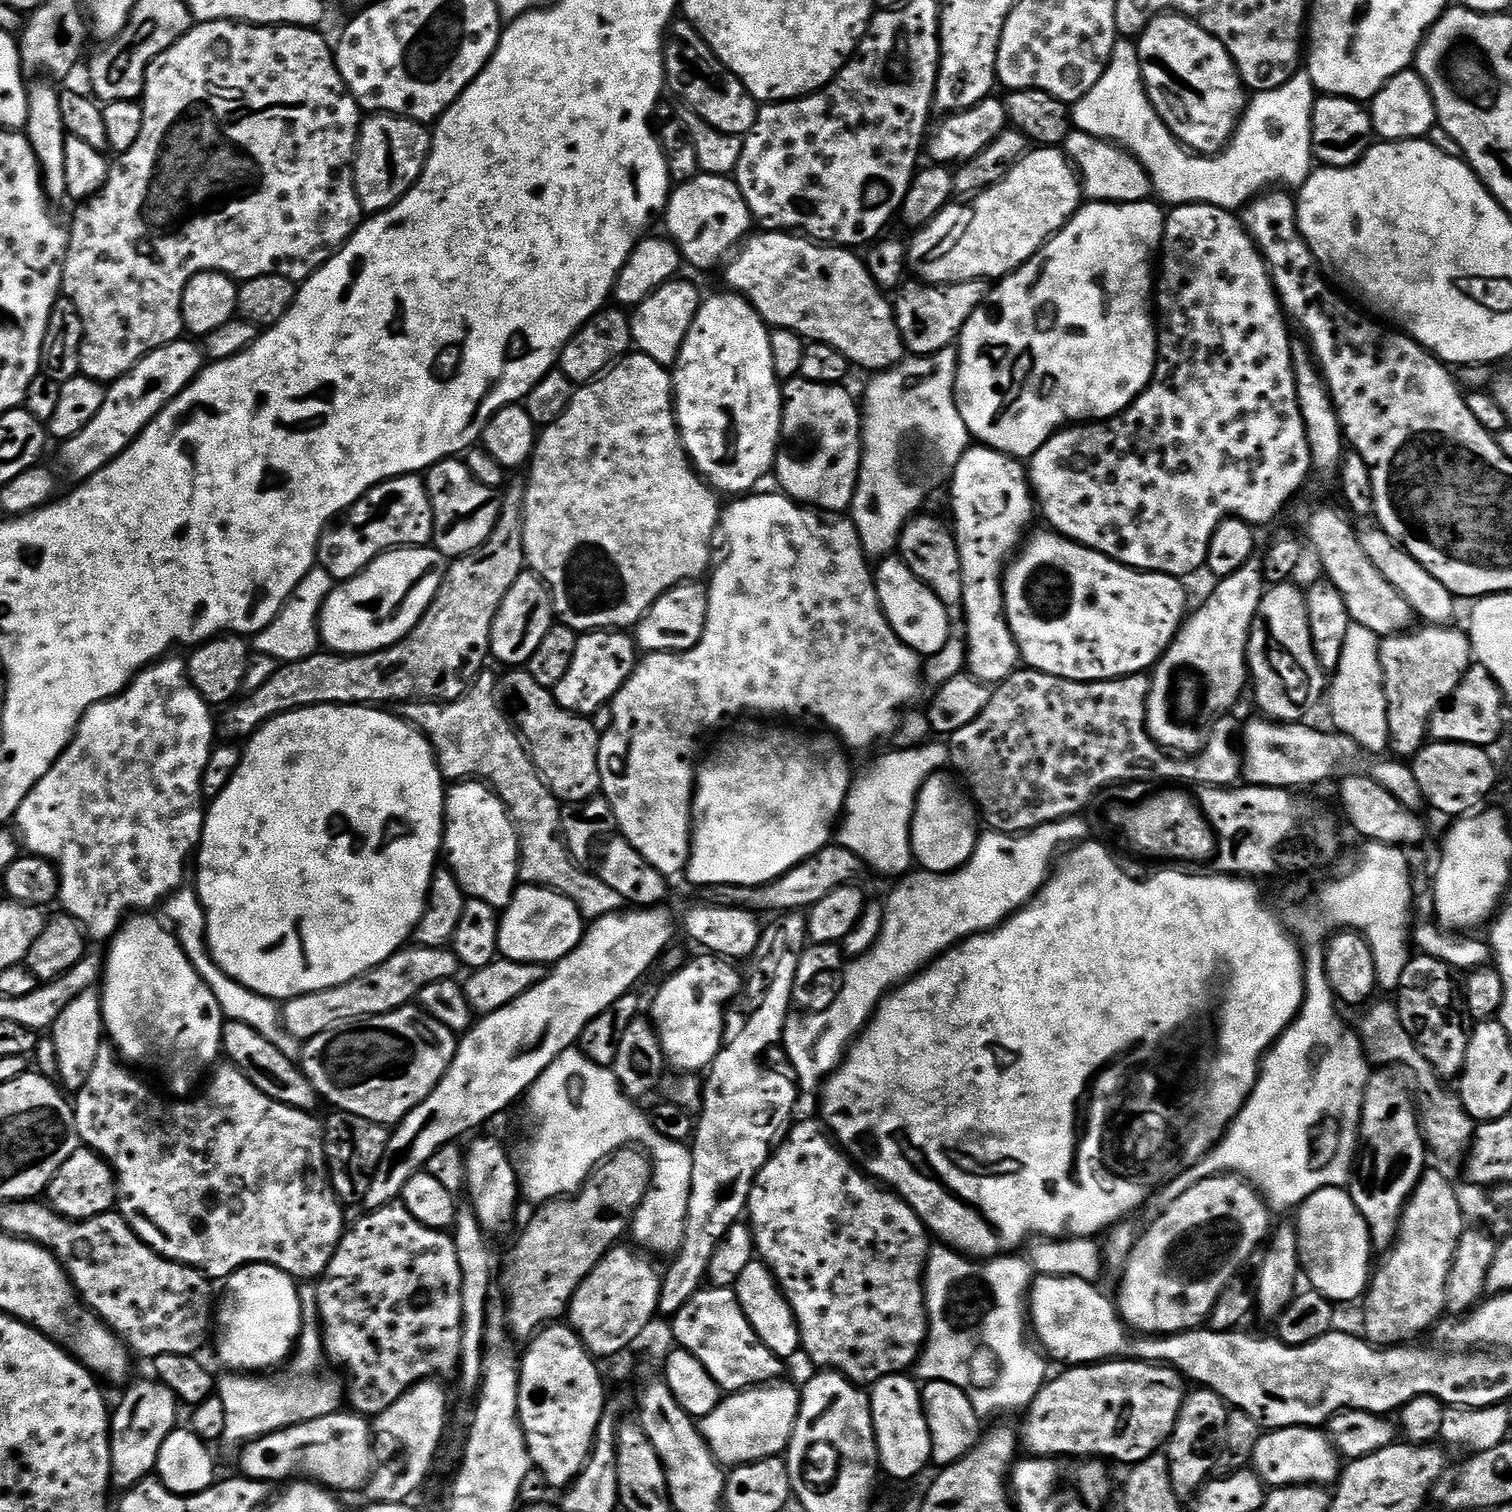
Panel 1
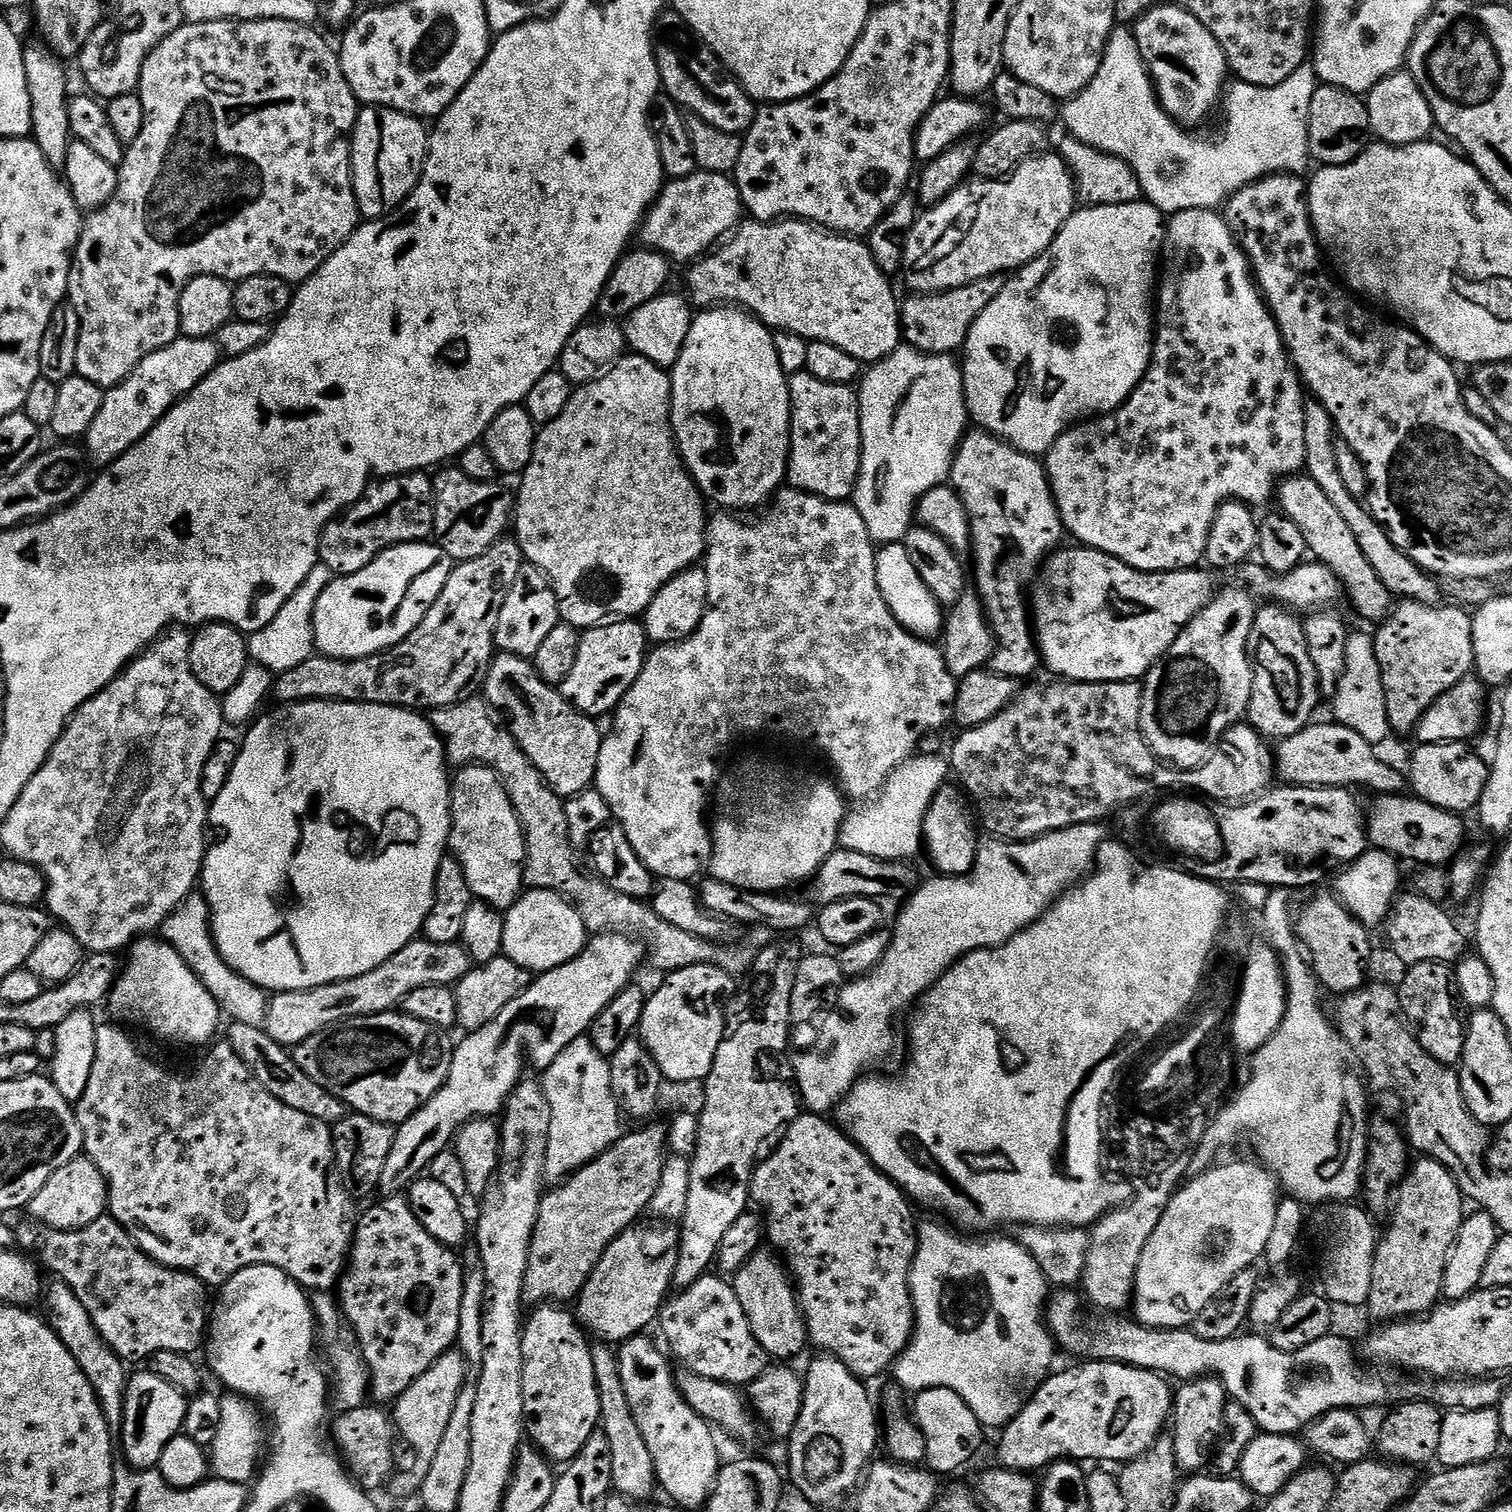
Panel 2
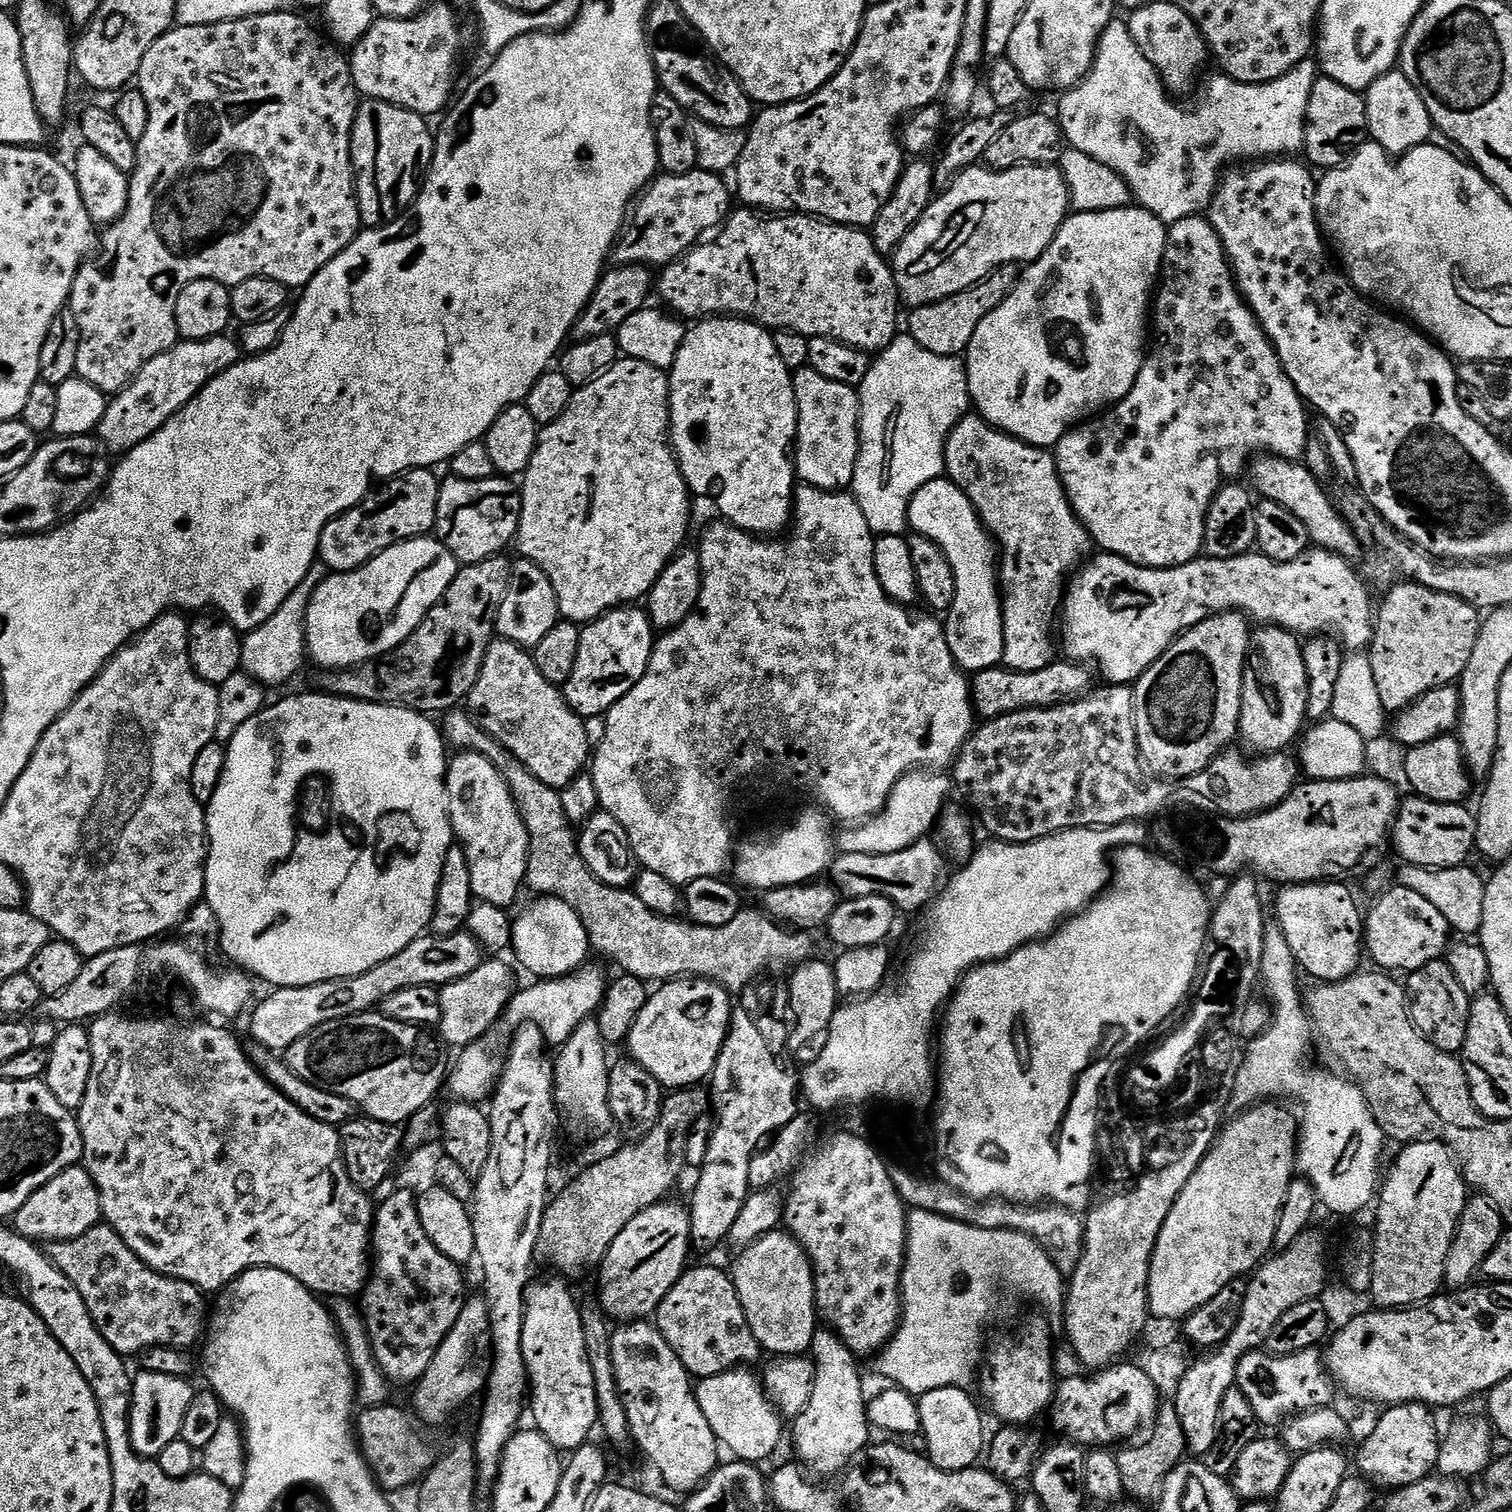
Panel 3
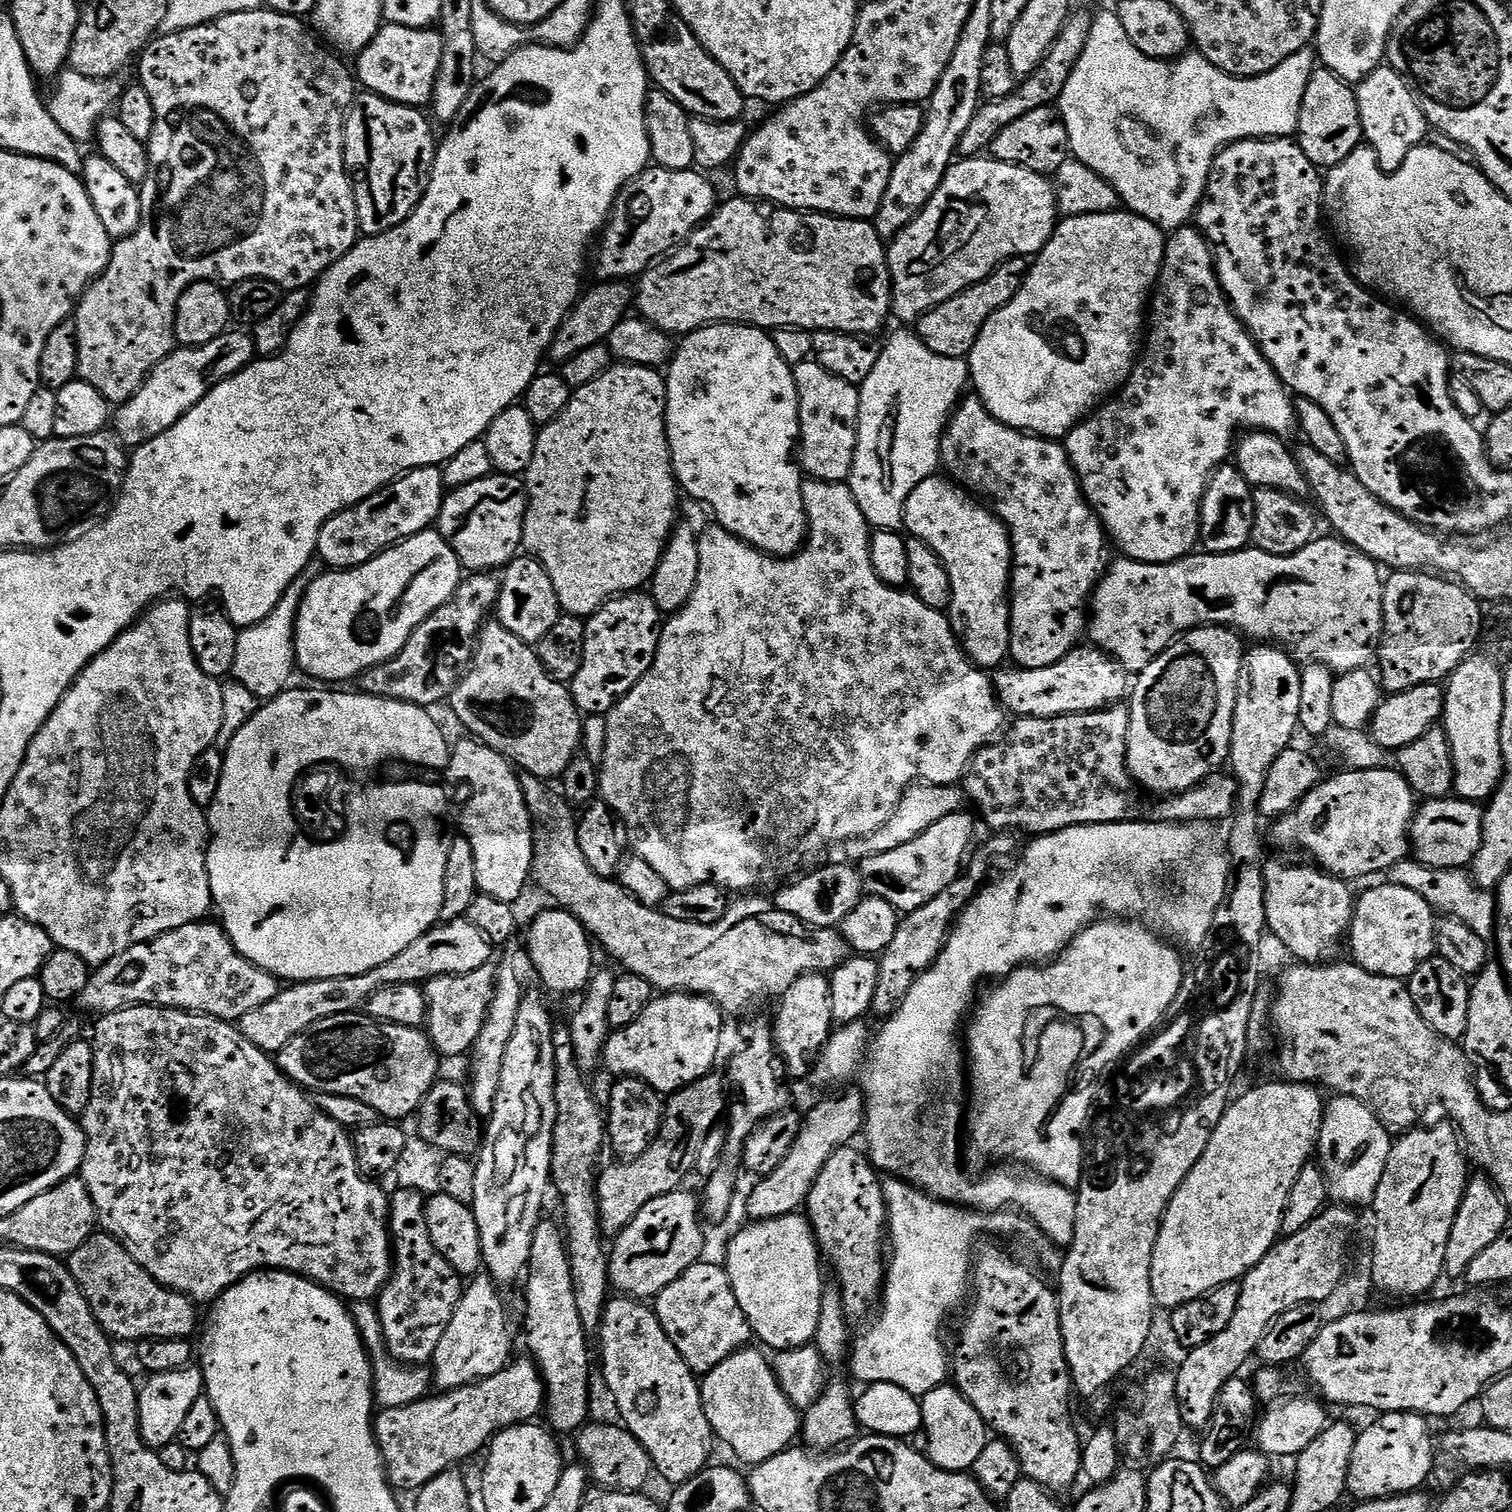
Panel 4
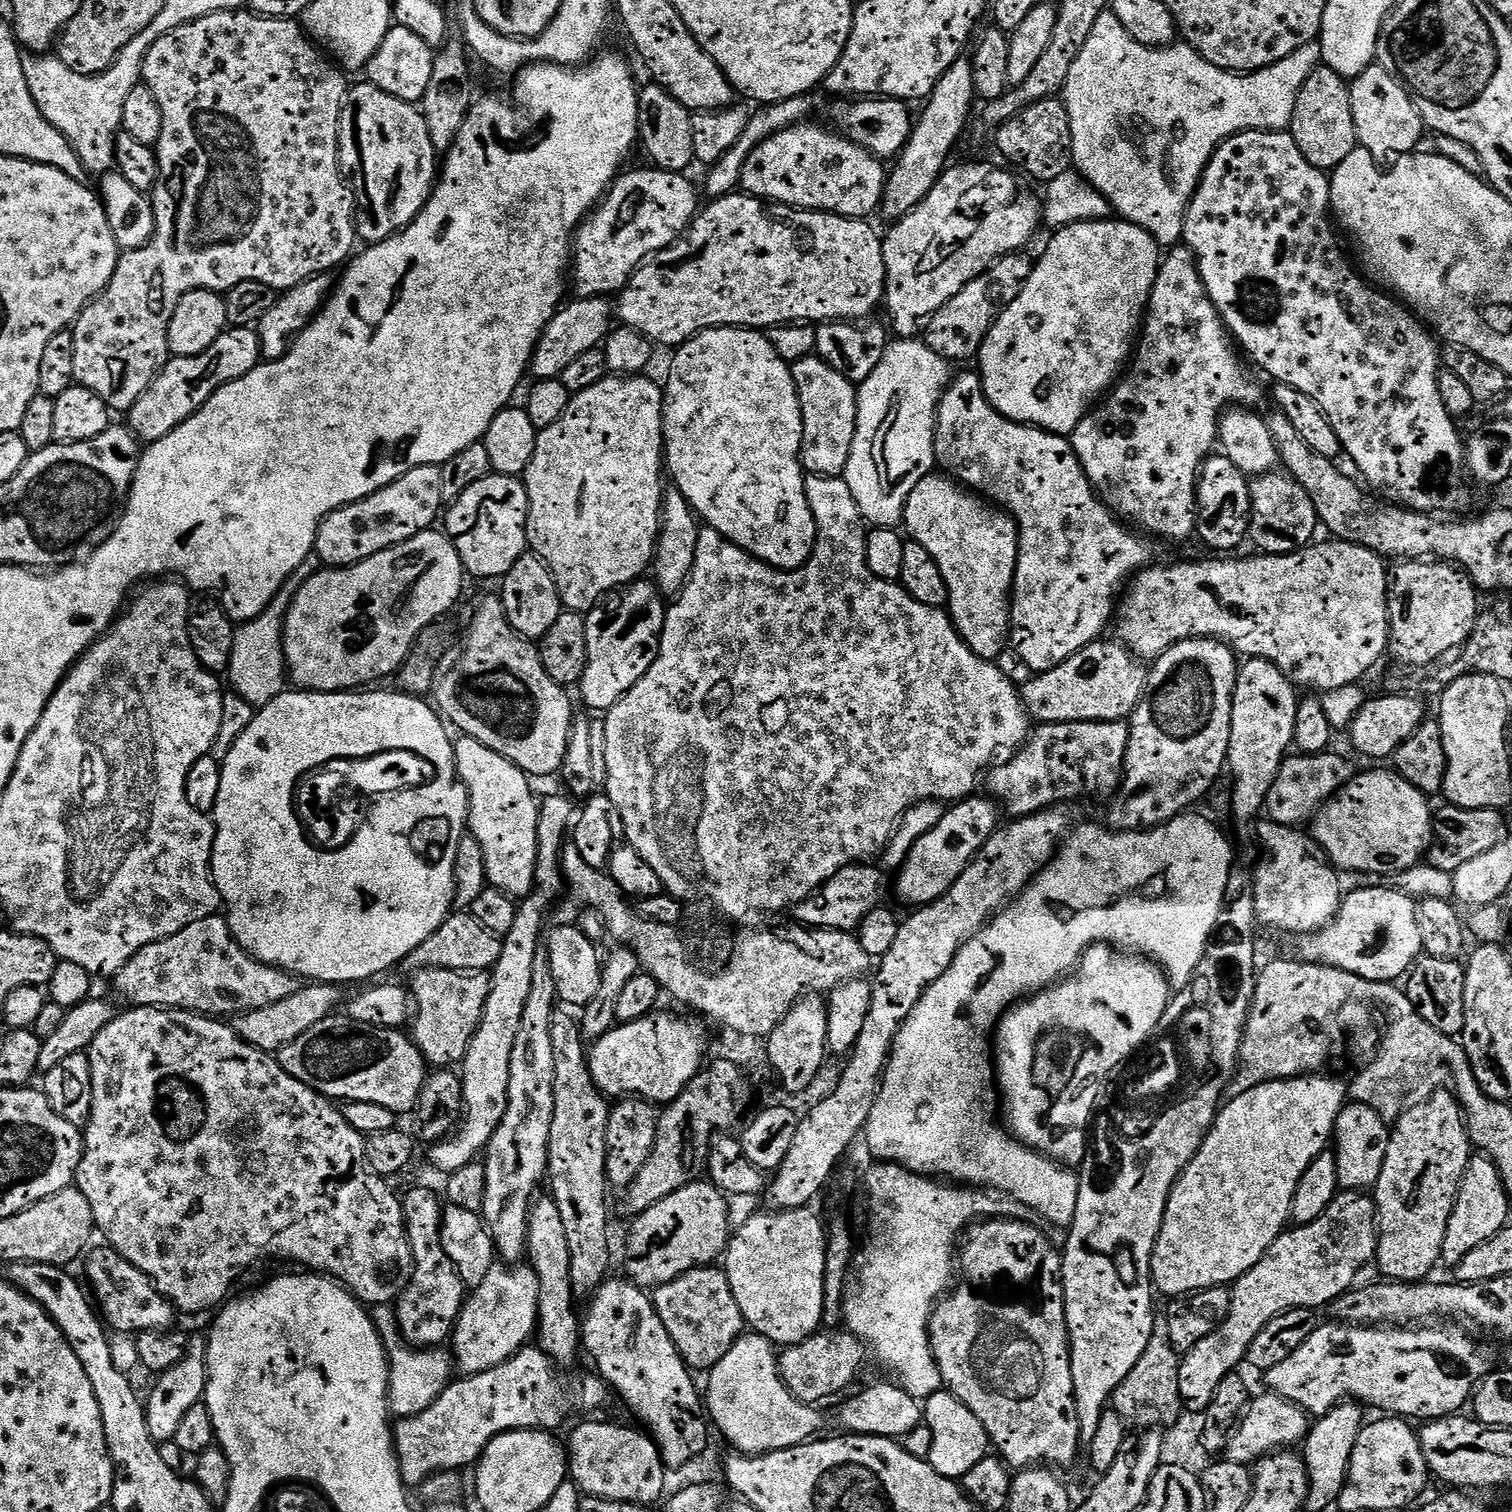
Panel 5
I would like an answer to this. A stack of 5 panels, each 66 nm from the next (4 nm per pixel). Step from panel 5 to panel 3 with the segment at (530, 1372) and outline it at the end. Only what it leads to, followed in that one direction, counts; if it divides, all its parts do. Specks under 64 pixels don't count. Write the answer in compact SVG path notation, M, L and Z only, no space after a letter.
M389 1402L376 1408L365 1408L354 1420L360 1453L364 1455L364 1461L372 1469L381 1489L388 1494L400 1492L411 1484L412 1487L419 1485L436 1463L438 1455L437 1449L432 1449L431 1442L412 1425L413 1417L408 1417L402 1409L395 1408L394 1404Z

